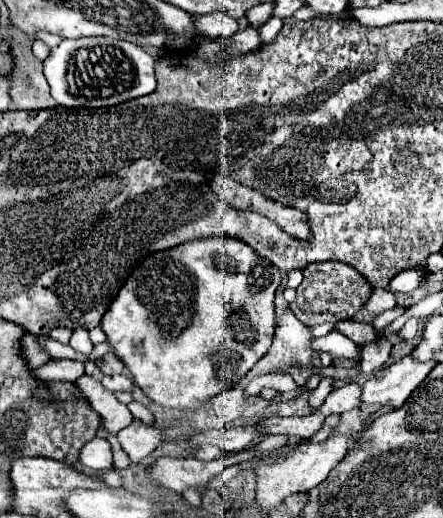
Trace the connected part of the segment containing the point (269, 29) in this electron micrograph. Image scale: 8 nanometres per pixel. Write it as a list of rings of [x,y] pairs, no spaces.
[[[270,17],[270,19],[258,29],[262,45],[270,45],[270,41],[274,41],[276,35],[280,33],[280,27],[282,27],[282,19],[278,19],[278,17]]]

